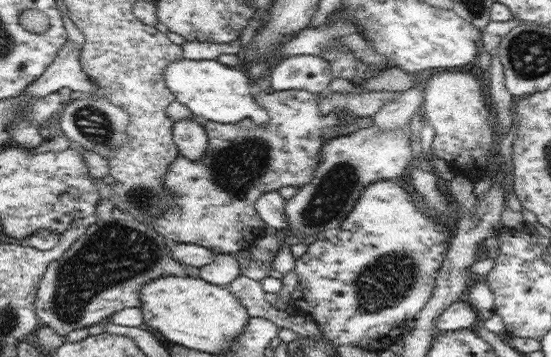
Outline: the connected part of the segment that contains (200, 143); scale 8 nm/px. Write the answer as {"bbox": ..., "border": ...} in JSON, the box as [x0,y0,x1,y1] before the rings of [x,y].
{"bbox":[173,117,208,161],"border":[[[196,117],[174,121],[173,140],[178,152],[191,161],[198,161],[208,151],[204,121]]]}

